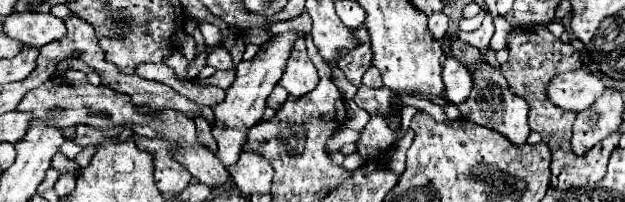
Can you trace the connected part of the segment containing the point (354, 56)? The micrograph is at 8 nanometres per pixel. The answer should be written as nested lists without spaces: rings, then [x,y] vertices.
[[[360,26],[360,30],[356,30],[356,34],[360,34],[360,46],[356,50],[352,50],[352,54],[346,54],[338,66],[354,86],[360,86],[364,70],[368,70],[368,66],[372,66],[372,54],[370,54],[372,50],[370,50],[370,38],[368,38],[366,28]]]

